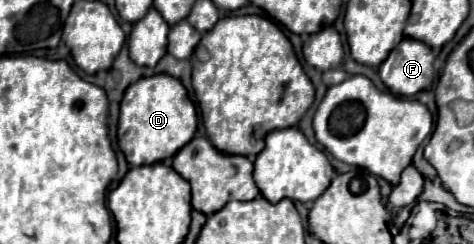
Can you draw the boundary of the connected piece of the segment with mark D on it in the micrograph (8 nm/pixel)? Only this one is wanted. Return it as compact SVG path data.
M156 73L152 77L142 77L132 83L120 103L120 121L118 121L118 147L126 155L126 161L134 167L160 163L168 157L174 157L196 131L196 107L188 99L184 85L166 73Z

